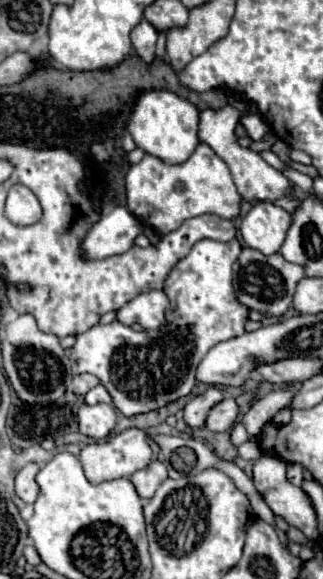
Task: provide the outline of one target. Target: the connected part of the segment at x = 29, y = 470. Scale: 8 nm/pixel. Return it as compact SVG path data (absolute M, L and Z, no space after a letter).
M28 464L24 466L18 474L16 474L16 496L22 498L24 502L34 502L38 496L38 484L36 484L36 474L38 474L40 466L38 464Z

